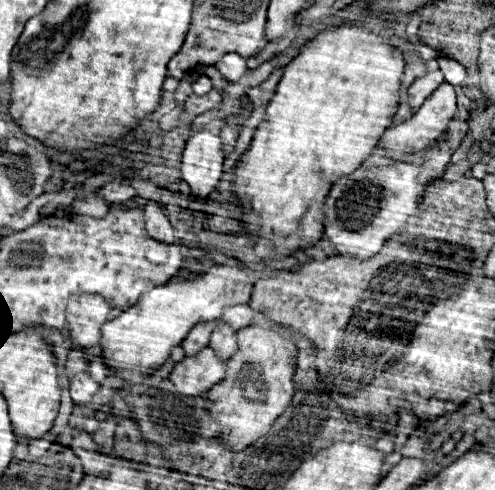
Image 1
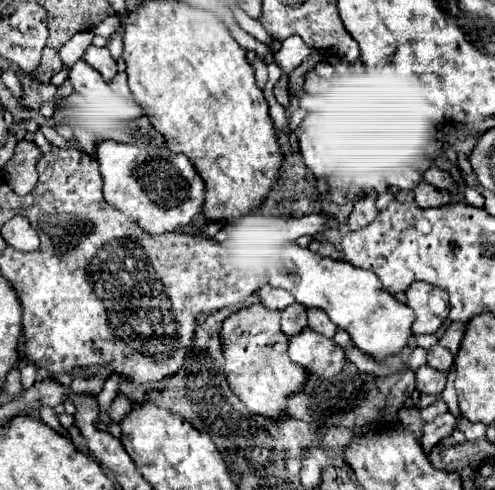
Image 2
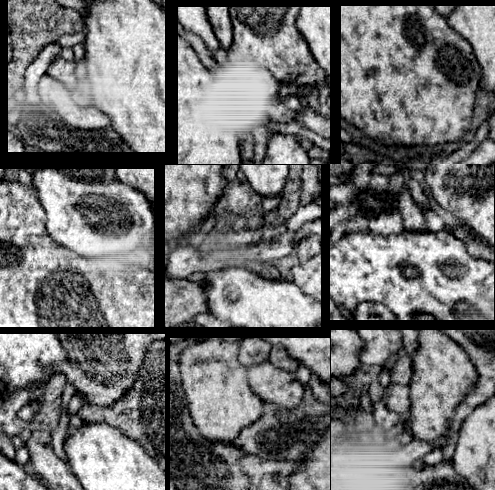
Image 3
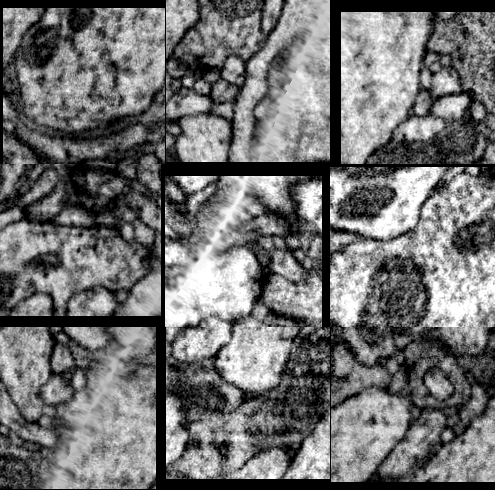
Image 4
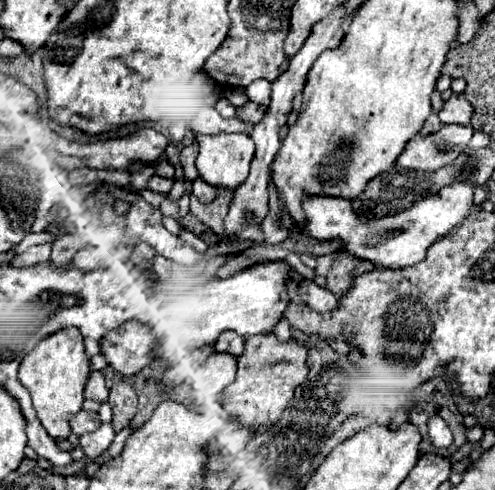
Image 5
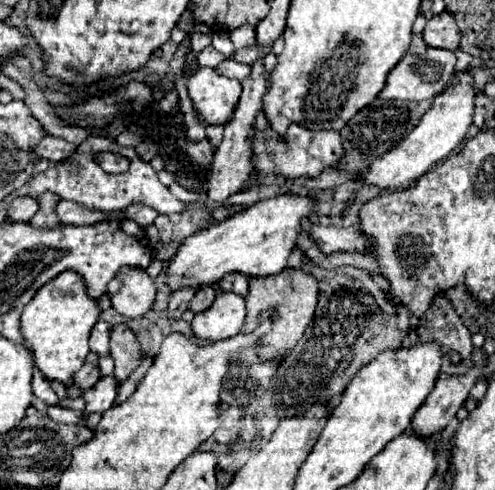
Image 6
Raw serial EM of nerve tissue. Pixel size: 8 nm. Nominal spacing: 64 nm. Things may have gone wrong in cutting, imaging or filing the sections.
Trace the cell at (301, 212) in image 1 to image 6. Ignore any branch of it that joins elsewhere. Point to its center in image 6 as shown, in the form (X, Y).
(352, 20)

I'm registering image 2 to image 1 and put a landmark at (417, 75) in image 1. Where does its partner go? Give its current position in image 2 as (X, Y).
(110, 52)

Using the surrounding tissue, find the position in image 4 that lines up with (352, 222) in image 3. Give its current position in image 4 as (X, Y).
(112, 210)

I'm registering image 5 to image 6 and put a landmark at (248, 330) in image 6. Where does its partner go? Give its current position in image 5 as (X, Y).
(238, 385)

